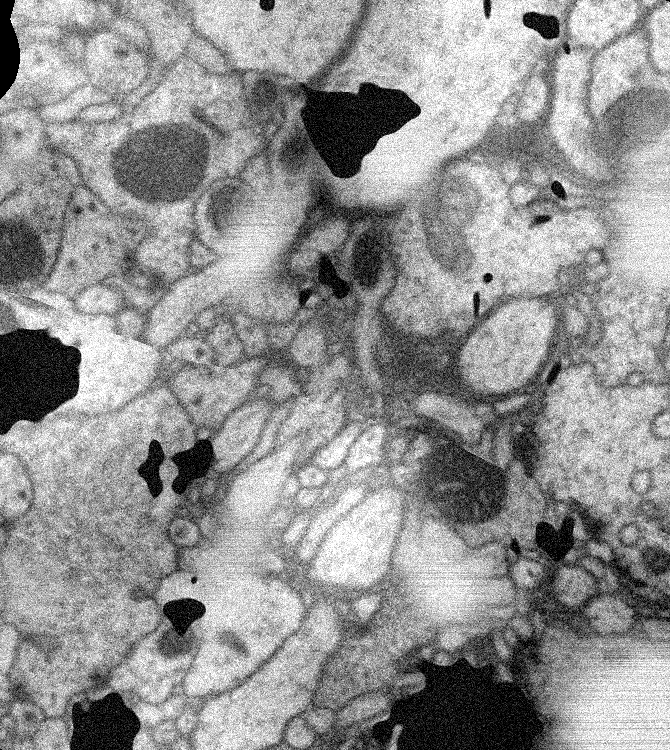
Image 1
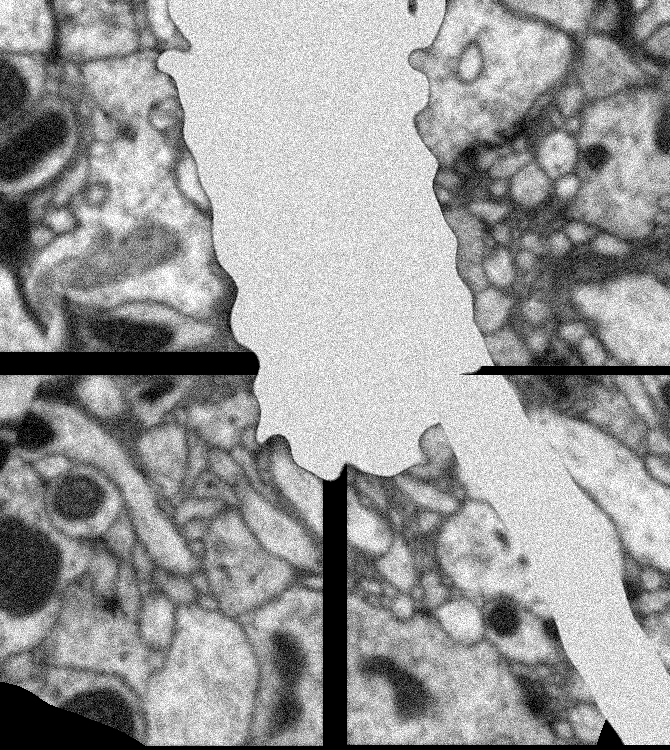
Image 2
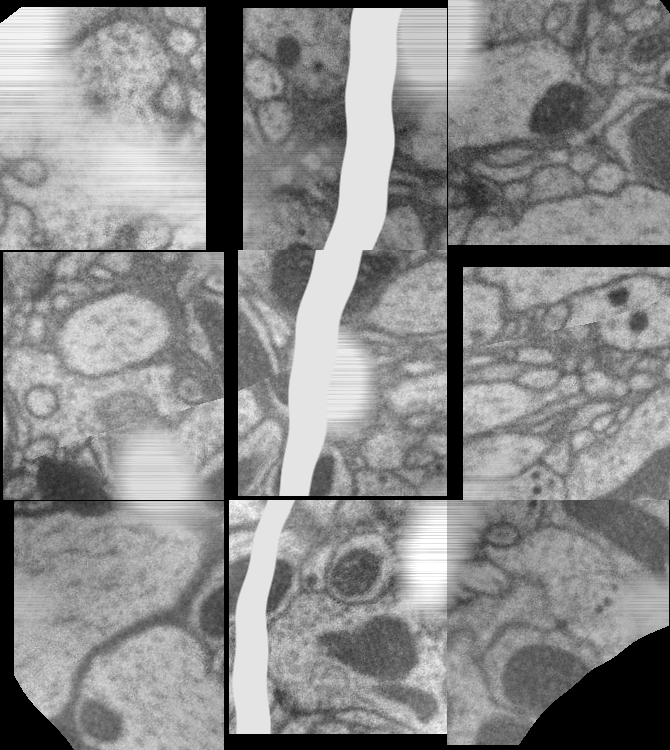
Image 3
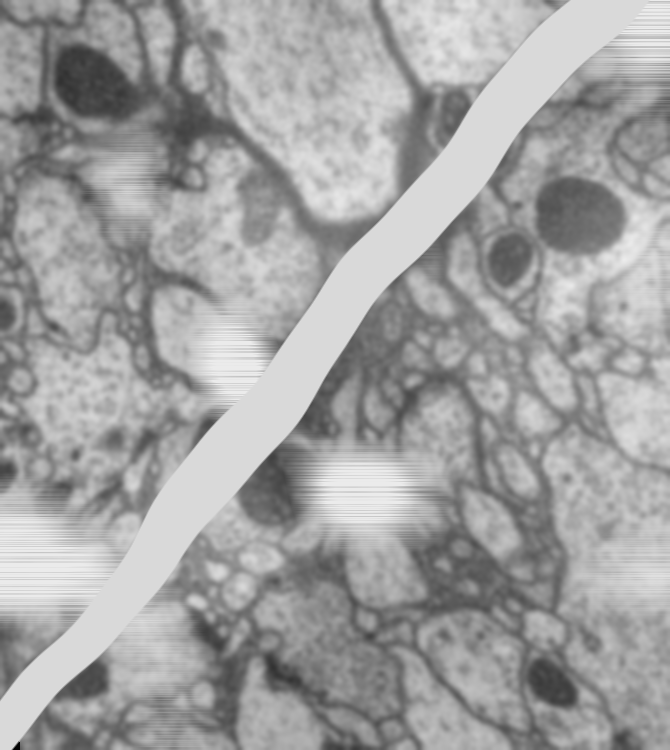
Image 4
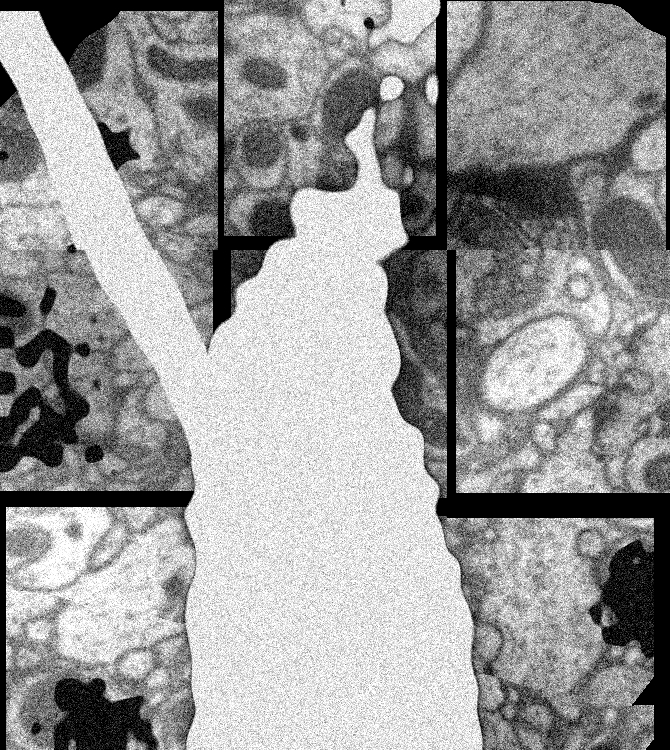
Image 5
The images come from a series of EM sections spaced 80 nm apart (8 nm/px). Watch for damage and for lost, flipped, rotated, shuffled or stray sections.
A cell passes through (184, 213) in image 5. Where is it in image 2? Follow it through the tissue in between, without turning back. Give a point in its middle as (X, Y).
(155, 615)

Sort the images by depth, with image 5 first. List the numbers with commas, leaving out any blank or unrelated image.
5, 3, 2, 1, 4

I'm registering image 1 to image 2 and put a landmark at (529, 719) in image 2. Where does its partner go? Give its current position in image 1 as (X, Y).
(87, 671)

